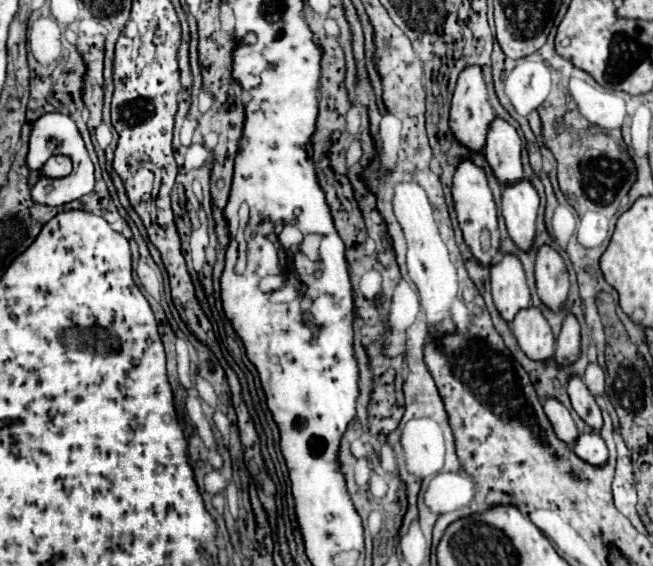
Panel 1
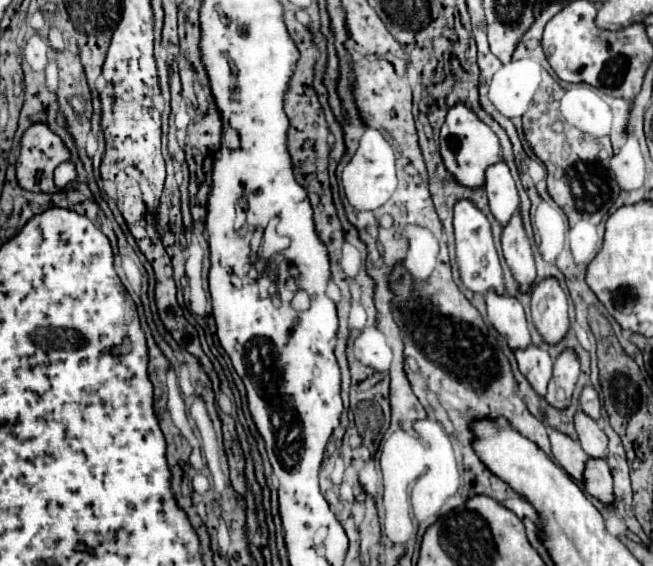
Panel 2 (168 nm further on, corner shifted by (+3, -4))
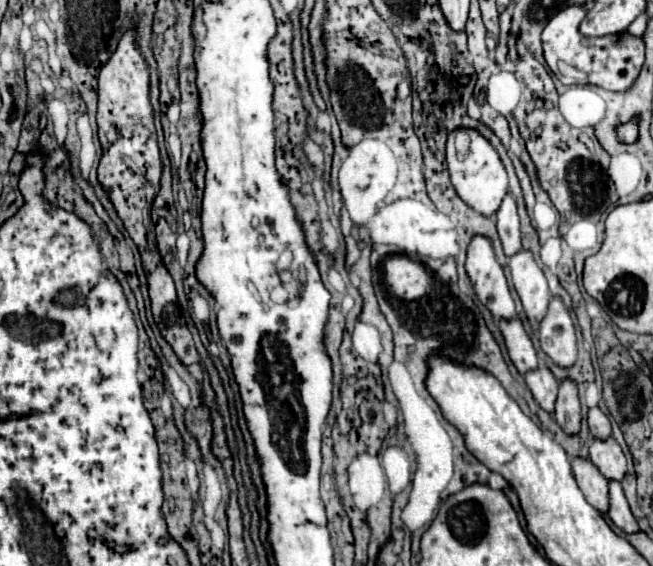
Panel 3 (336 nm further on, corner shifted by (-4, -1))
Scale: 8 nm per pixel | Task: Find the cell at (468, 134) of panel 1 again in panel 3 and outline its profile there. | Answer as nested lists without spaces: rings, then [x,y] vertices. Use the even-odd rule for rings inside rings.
[[[456,129],[454,133],[450,133],[446,143],[446,161],[458,197],[484,217],[496,215],[504,195],[508,193],[508,177],[494,147],[472,129]]]

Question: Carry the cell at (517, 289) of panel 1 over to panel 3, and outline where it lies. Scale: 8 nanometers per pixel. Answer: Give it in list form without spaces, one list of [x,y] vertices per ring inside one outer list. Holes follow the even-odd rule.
[[[518,317],[510,319],[510,321],[500,321],[498,323],[502,335],[504,335],[504,343],[506,343],[506,351],[514,363],[514,367],[518,369],[520,375],[532,371],[538,367],[538,357],[536,351],[532,347],[530,337],[526,335],[522,321]]]

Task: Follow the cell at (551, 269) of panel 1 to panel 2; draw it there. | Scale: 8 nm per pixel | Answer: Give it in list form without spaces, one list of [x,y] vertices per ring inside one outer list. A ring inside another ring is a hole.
[[[543,278],[533,288],[531,316],[545,342],[555,344],[565,336],[569,328],[567,294],[559,286],[557,278]]]

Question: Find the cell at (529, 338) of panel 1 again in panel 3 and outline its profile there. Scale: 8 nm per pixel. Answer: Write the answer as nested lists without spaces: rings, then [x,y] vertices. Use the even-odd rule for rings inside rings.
[[[540,367],[524,375],[524,383],[528,385],[534,401],[550,415],[554,415],[554,403],[558,395],[558,381],[550,373],[550,369]]]

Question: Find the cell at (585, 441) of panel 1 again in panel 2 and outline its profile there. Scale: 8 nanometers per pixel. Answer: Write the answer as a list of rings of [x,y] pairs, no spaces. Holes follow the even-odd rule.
[[[589,458],[585,464],[583,482],[589,494],[603,500],[605,504],[613,502],[613,478],[605,458]]]

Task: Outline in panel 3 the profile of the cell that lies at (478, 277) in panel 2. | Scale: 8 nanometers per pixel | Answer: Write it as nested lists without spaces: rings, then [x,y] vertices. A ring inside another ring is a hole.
[[[474,237],[470,241],[466,273],[472,281],[476,297],[492,313],[492,319],[496,323],[500,319],[512,319],[516,315],[504,271],[498,265],[494,249],[486,237]]]

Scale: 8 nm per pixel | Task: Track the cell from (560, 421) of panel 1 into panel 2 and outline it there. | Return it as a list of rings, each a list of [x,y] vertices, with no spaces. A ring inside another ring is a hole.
[[[555,428],[549,432],[549,440],[551,440],[551,452],[555,460],[561,464],[561,468],[569,472],[573,478],[583,480],[583,468],[589,456],[583,452],[581,444]]]

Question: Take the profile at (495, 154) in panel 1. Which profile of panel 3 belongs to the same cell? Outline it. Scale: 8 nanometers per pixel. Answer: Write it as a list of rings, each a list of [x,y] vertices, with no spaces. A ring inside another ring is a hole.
[[[508,193],[506,199],[502,201],[498,213],[496,213],[496,227],[498,227],[498,237],[502,241],[502,249],[506,257],[516,255],[522,251],[520,243],[520,223],[518,223],[518,211],[516,211],[516,201]]]

